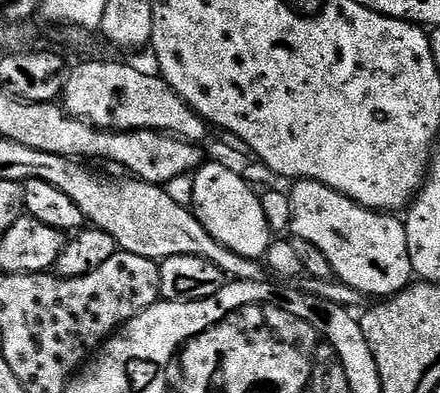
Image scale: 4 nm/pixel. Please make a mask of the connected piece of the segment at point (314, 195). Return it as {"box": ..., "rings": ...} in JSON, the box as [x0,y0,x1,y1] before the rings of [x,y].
{"box":[288,179,414,297],"rings":[[[303,179],[292,184],[293,191],[288,192],[290,199],[290,228],[297,239],[311,241],[311,245],[327,256],[331,261],[334,276],[340,282],[358,291],[362,296],[388,297],[398,295],[410,286],[414,278],[411,257],[407,249],[407,233],[405,224],[396,214],[383,211],[372,211],[369,207],[357,203],[351,197],[339,193],[335,189],[311,179]]]}

